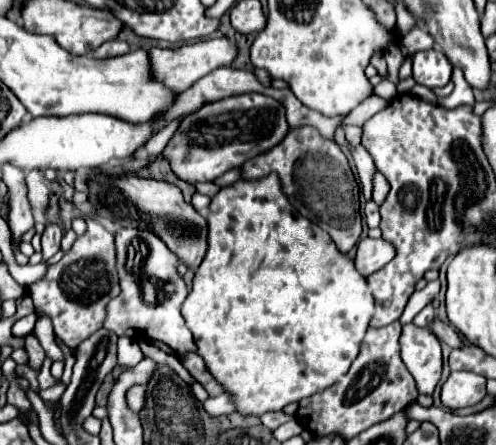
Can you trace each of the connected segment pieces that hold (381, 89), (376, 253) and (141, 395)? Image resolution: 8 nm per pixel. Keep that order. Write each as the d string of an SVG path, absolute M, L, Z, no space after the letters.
M383 79L377 87L375 87L375 95L379 95L385 101L391 101L397 95L397 85L391 79Z
M361 239L357 243L357 257L355 257L355 267L363 277L369 277L371 273L379 271L389 259L393 259L395 249L391 243L383 239Z
M133 385L129 391L127 391L127 405L131 411L139 411L145 403L145 385Z

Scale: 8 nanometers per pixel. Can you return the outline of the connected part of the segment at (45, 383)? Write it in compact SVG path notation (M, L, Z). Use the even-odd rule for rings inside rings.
M50 364L47 366L43 365L41 367L41 370L38 375L38 384L40 389L46 389L55 384L55 379L53 379L51 373L50 373Z

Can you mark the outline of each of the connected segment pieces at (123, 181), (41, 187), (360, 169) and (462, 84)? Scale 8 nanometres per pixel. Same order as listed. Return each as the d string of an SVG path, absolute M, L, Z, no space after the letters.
M101 169L87 171L87 201L93 205L97 217L115 227L135 227L149 229L157 233L161 241L183 261L189 269L197 269L207 253L207 221L193 209L191 203L185 203L179 187L169 185L165 181L143 179L131 173L107 175Z
M33 169L27 173L27 187L29 187L29 203L35 211L45 211L49 201L49 187L47 179L43 177L41 169Z
M361 145L353 149L351 157L353 157L355 167L357 167L357 179L359 179L361 191L363 191L363 195L365 195L365 199L371 199L371 189L373 189L371 177L373 177L373 173L375 173L375 163L373 163L371 155L369 155Z
M453 67L453 77L451 77L451 79L453 79L453 83L455 83L455 89L453 89L453 93L451 93L449 97L439 99L439 105L447 107L447 109L453 109L453 107L457 107L457 105L473 105L473 103L475 103L475 99L473 99L473 89L471 89L469 83L465 81L463 73Z

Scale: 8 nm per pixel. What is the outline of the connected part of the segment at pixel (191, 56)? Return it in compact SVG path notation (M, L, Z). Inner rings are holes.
M229 37L207 39L207 41L183 45L179 49L157 49L157 47L149 49L149 57L153 63L153 73L157 75L157 81L163 81L167 87L171 87L177 93L183 93L185 89L189 89L195 81L199 81L201 77L205 77L213 69L229 67L235 61L237 53L239 53L237 43Z

